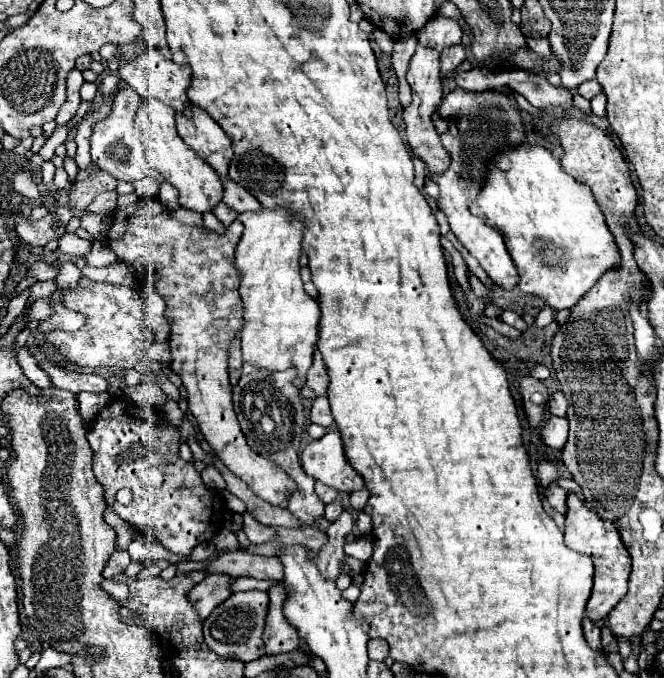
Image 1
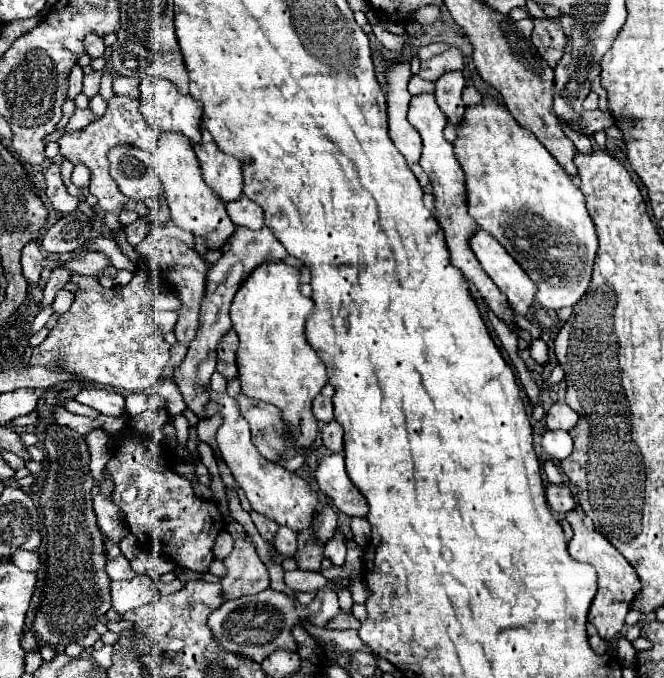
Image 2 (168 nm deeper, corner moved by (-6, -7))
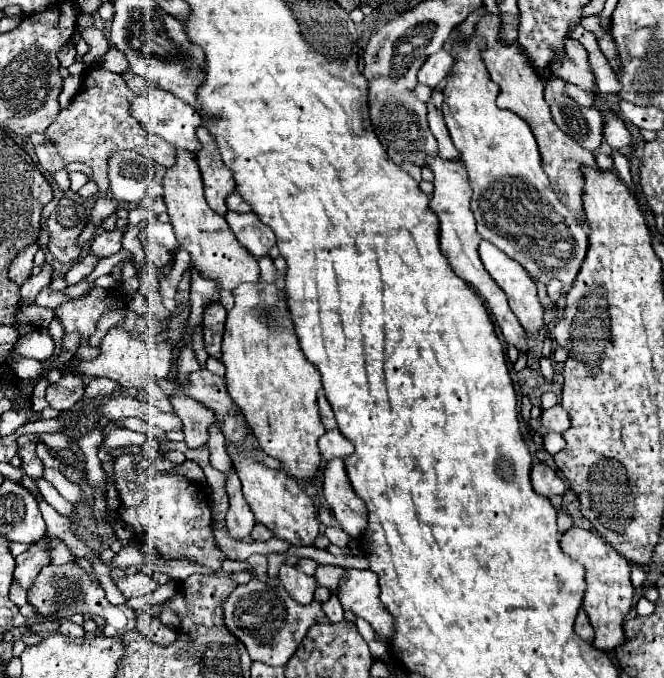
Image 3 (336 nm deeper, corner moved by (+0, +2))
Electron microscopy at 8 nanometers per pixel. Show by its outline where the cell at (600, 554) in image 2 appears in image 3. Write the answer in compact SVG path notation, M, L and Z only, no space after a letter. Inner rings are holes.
M571 527L561 537L561 549L571 559L579 561L585 567L585 581L587 591L583 597L583 609L589 615L589 621L595 629L595 641L593 645L601 651L611 651L619 647L625 641L623 635L623 619L631 609L633 603L633 585L631 585L631 563L621 557L611 545L607 545L601 537L595 537L595 533L585 531L581 527Z

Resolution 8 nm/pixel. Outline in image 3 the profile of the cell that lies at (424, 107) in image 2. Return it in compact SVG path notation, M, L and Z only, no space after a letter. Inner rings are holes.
M439 155L429 157L427 159L427 167L435 173L435 191L433 197L429 201L431 211L439 217L439 239L441 239L441 251L443 255L449 259L449 265L453 267L453 271L467 281L479 295L481 299L487 303L491 315L495 317L495 323L499 325L503 337L507 343L515 345L519 351L529 351L527 347L527 335L525 329L521 327L519 319L513 315L513 311L507 305L507 297L503 293L503 289L499 289L499 285L495 285L495 281L491 281L489 273L483 269L483 263L479 259L477 247L479 247L479 233L475 229L475 217L469 209L469 199L471 199L471 187L467 181L467 169L463 165L461 159L443 159Z

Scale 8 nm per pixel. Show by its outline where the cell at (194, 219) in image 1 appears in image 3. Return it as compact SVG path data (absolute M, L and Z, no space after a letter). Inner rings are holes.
M263 281L239 285L233 289L233 297L235 305L227 313L221 359L227 369L227 391L257 435L261 449L279 459L289 475L311 479L321 465L317 439L325 433L317 409L321 375L299 347L289 309L279 305L287 299L279 285Z

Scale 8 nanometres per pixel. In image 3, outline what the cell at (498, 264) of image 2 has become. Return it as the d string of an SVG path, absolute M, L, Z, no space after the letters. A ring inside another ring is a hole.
M481 241L479 245L479 257L487 269L487 273L493 277L493 281L505 291L511 311L517 315L517 319L521 321L521 325L525 327L527 333L535 333L543 327L543 305L539 303L537 297L537 287L533 283L533 279L527 275L527 271L521 265L515 265L515 261L511 261L511 257L507 257L503 251L495 249L495 245L491 245L489 241Z

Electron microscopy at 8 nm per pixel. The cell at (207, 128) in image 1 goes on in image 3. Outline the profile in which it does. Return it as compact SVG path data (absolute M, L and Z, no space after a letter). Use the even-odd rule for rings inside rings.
M211 141L207 145L201 145L197 153L197 163L201 167L205 197L207 197L209 207L217 211L219 215L225 215L227 213L225 197L235 191L235 179L233 179L231 169L223 165L221 155Z

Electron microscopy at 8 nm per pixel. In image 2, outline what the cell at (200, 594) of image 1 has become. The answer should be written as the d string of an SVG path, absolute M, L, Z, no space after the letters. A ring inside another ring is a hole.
M251 538L235 540L233 552L223 560L227 576L221 580L225 600L257 594L269 588L269 574L265 564L259 560Z

